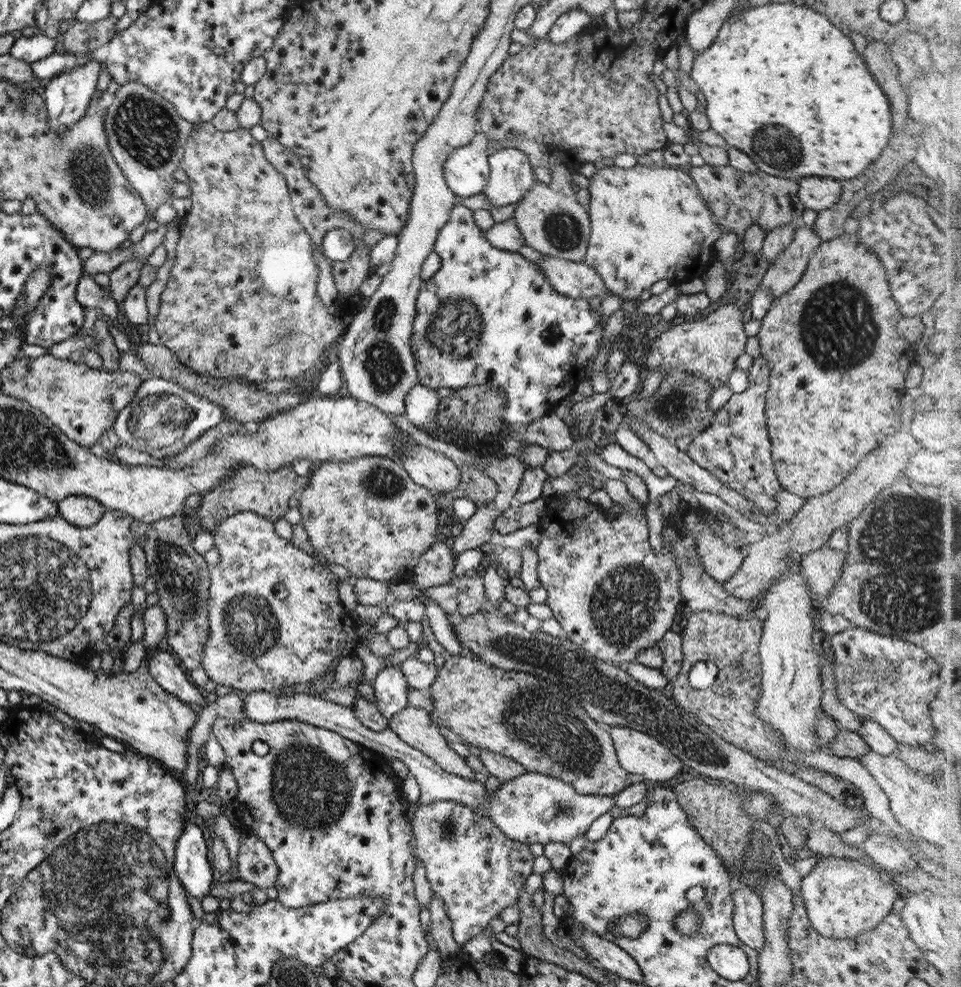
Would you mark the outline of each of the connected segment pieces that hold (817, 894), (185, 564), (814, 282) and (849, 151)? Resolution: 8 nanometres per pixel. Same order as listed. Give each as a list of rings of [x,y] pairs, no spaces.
[[[819,856],[819,861],[802,876],[800,897],[811,928],[827,938],[856,938],[879,925],[892,911],[895,900],[893,883],[885,880],[878,869],[863,866],[852,858]]]
[[[182,515],[160,518],[145,526],[144,550],[145,568],[148,576],[155,579],[155,592],[159,595],[158,605],[166,618],[163,648],[166,648],[177,662],[191,671],[200,666],[202,644],[209,636],[207,624],[209,566],[202,555],[197,554],[189,542],[183,527]]]
[[[843,233],[831,240],[821,242],[809,257],[800,279],[787,292],[783,292],[781,296],[773,300],[771,307],[759,321],[760,328],[756,335],[761,350],[760,356],[769,366],[768,389],[764,396],[764,415],[772,465],[780,488],[803,499],[828,493],[835,488],[868,452],[883,443],[886,437],[893,435],[900,428],[899,396],[905,389],[903,387],[905,371],[913,363],[906,354],[911,347],[906,340],[897,334],[894,328],[902,315],[892,300],[883,263],[865,245],[860,245],[858,241],[858,236],[855,233]]]
[[[763,3],[761,6],[749,7],[729,17],[717,31],[713,42],[702,51],[699,51],[693,59],[691,69],[688,73],[688,82],[696,90],[705,109],[705,116],[709,122],[709,128],[714,130],[725,140],[730,147],[744,152],[751,162],[765,174],[787,178],[796,181],[810,176],[820,176],[830,179],[849,180],[859,176],[885,148],[889,134],[891,134],[891,114],[889,104],[877,84],[871,80],[869,72],[865,70],[861,58],[853,50],[853,44],[849,38],[845,38],[837,28],[829,24],[827,17],[819,14],[806,5],[795,6],[795,4]]]

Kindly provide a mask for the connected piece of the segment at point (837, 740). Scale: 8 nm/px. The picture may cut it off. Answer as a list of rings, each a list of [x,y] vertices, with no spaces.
[[[839,729],[832,740],[826,743],[827,748],[825,748],[824,743],[816,738],[814,745],[816,750],[827,752],[828,755],[834,755],[835,757],[856,759],[870,751],[862,736],[855,731],[850,732],[846,729]]]

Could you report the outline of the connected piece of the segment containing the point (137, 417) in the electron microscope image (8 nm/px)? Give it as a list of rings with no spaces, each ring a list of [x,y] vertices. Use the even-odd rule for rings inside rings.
[[[150,376],[138,386],[127,406],[117,413],[111,430],[119,444],[164,459],[224,419],[225,414],[218,404],[185,390],[181,383]]]

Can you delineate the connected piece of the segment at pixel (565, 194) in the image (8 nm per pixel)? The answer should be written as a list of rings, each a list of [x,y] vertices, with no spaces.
[[[564,163],[552,168],[552,179],[548,184],[535,182],[514,206],[512,219],[521,233],[523,242],[542,255],[551,256],[571,262],[581,261],[587,248],[590,235],[588,212],[575,200],[570,187],[571,175],[575,172],[573,165]]]

